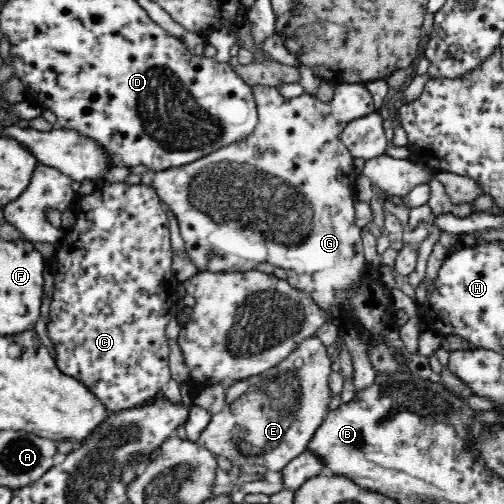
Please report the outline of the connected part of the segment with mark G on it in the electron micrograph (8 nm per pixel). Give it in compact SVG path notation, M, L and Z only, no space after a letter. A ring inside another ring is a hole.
M342 83L341 85L335 85L335 92L333 98L329 102L322 102L314 95L308 95L305 92L299 96L286 100L284 96L280 95L280 92L274 86L264 86L263 84L252 84L252 95L254 95L254 101L256 101L256 108L258 111L258 122L242 140L238 142L232 142L228 146L214 150L190 164L184 166L178 166L174 169L161 170L154 176L153 188L156 190L158 197L160 197L164 203L170 207L170 210L176 215L178 219L180 234L184 241L184 247L186 253L190 255L191 261L196 266L199 266L202 270L208 270L213 273L235 273L240 271L252 270L256 265L261 262L268 262L274 267L283 268L287 275L287 281L296 287L298 290L308 293L313 301L322 308L327 314L334 325L337 327L337 336L340 344L346 345L348 352L350 353L350 359L352 359L353 366L353 381L357 390L364 388L364 386L370 386L370 382L374 379L376 372L405 372L405 368L408 364L403 360L401 355L394 351L392 348L388 348L382 343L380 334L384 328L390 328L390 326L400 325L400 318L397 316L396 308L390 299L390 290L386 287L382 287L382 284L378 282L378 276L372 276L368 271L364 271L368 268L366 260L364 259L364 248L362 245L362 238L360 230L355 223L355 206L356 198L355 194L355 171L354 171L354 157L346 151L344 143L341 139L342 131L346 128L346 125L352 120L362 118L367 114L376 112L375 102L370 94L370 91L366 89L366 86L362 83ZM353 286L353 293L349 299L342 299L346 288ZM362 325L366 328L366 332L373 334L375 341L373 347L369 347L368 343L364 341L360 335L358 335L355 326Z

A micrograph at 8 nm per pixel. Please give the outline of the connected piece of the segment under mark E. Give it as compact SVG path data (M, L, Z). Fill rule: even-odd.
M317 334L304 339L300 344L276 366L266 372L254 374L248 378L235 381L224 389L226 404L224 410L213 414L210 424L202 431L198 444L205 446L210 453L224 457L232 466L265 466L268 471L280 471L288 462L300 456L307 450L308 442L312 440L316 429L323 423L324 414L328 414L332 395L330 391L330 374L332 362L326 351L326 346Z

